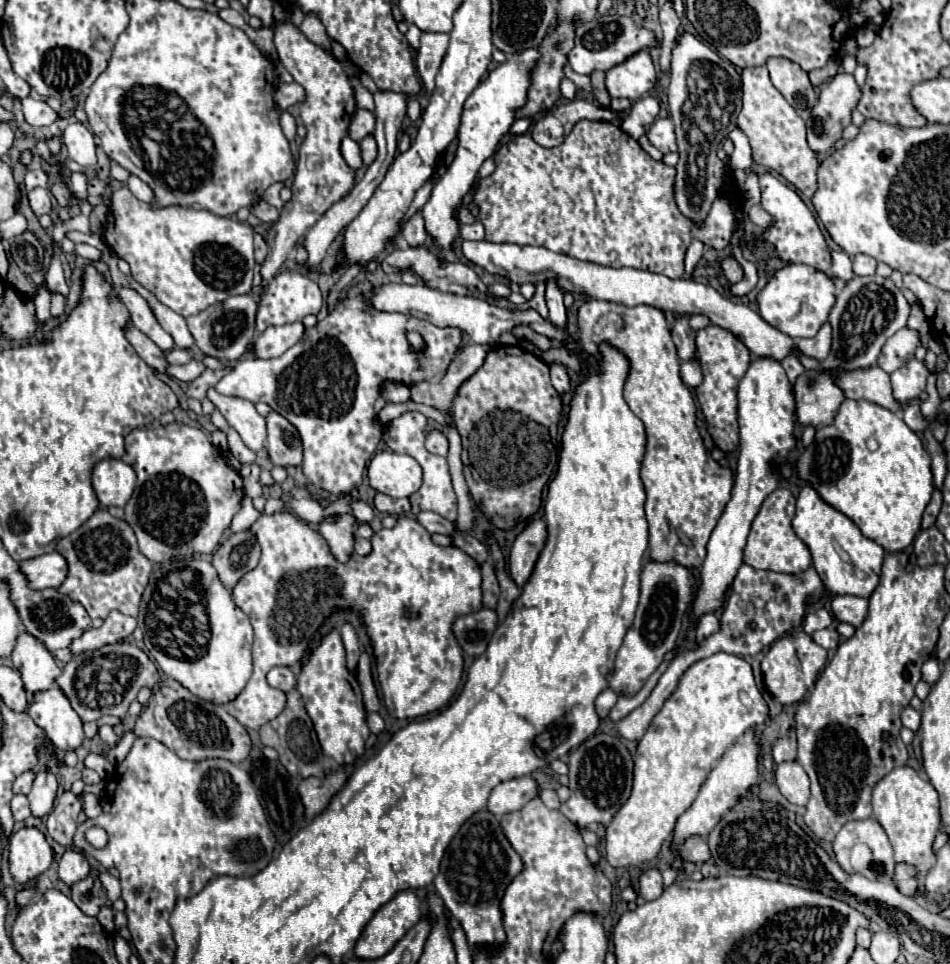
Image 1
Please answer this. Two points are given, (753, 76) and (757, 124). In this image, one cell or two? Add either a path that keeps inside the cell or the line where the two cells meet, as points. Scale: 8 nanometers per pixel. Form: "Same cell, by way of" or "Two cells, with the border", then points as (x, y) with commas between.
Same cell, by way of (760, 114)

